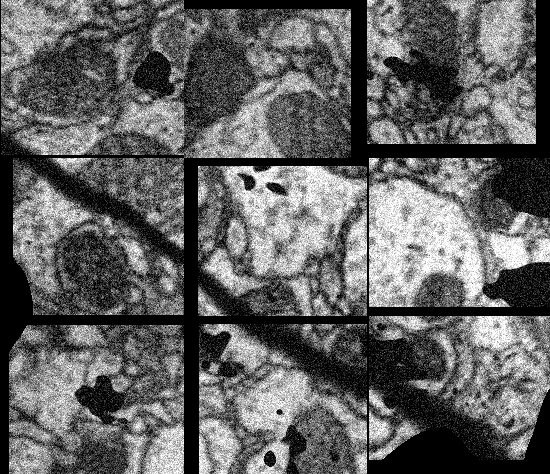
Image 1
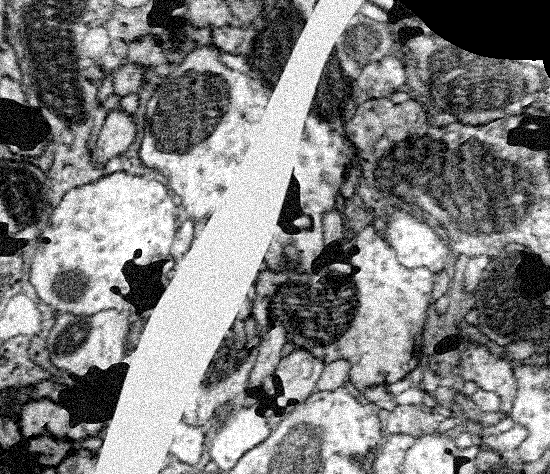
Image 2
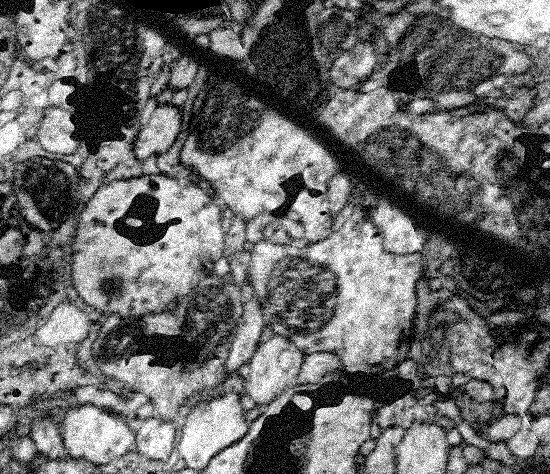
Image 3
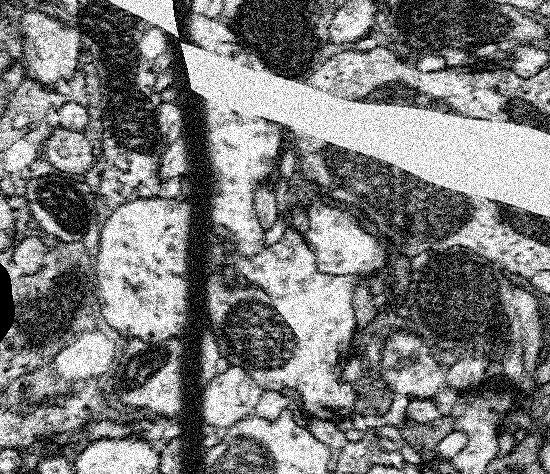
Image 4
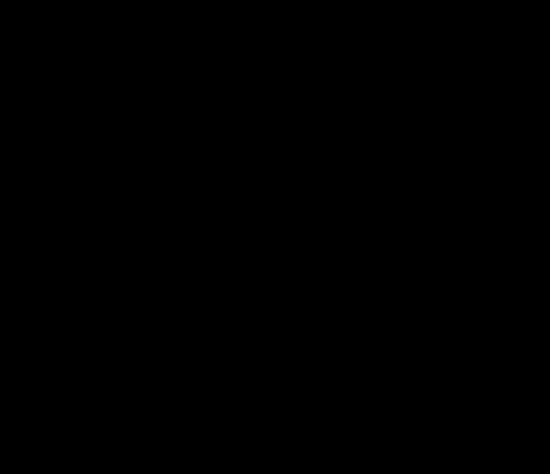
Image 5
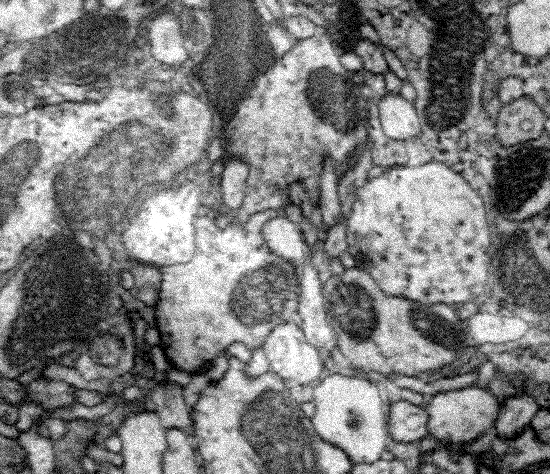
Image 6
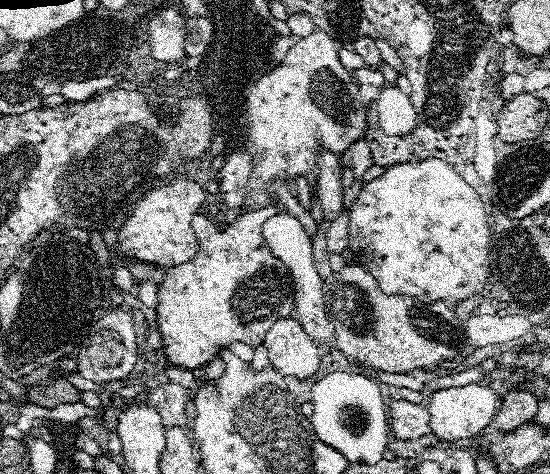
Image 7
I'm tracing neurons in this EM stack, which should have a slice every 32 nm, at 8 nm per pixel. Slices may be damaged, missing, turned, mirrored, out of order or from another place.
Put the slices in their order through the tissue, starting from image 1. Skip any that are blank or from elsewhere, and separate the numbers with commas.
1, 2, 3, 4, 6, 7

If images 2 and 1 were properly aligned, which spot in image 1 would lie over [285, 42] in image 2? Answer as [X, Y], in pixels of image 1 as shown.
[213, 67]

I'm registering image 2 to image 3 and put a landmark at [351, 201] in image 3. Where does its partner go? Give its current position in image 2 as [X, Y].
[344, 233]

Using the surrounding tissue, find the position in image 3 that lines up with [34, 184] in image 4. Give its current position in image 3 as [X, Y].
[20, 165]

